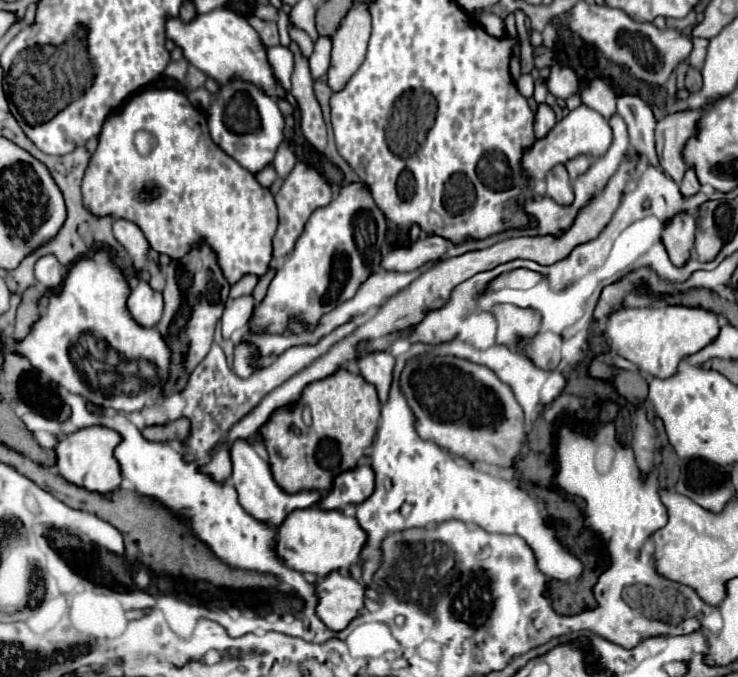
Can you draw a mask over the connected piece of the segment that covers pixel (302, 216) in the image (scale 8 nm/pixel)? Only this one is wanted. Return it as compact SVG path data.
M298 162L294 166L294 170L286 176L280 192L276 194L276 206L278 206L278 230L274 236L274 258L286 256L294 250L296 240L300 238L300 234L304 232L304 226L310 218L310 214L316 208L322 208L332 201L332 186L330 182L310 164L306 162Z

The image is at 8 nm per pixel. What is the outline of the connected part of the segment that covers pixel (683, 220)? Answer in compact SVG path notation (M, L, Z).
M678 212L664 224L662 242L674 264L684 264L690 258L690 250L694 246L694 230L696 218L690 212Z

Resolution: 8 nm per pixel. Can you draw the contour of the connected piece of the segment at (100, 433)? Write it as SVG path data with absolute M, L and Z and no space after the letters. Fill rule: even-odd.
M88 426L88 428L82 428L82 430L76 430L68 436L62 436L56 444L56 468L58 468L58 474L62 478L66 478L68 482L76 484L76 486L82 486L90 492L100 492L100 494L106 494L106 492L112 492L120 486L120 466L114 458L114 448L120 440L120 434L106 428L106 426Z

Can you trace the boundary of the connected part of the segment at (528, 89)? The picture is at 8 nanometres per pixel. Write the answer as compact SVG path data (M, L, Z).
M522 74L520 78L518 78L518 90L522 92L522 96L526 96L526 98L530 98L534 93L534 82L535 79L531 74Z

